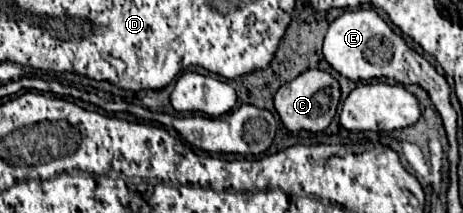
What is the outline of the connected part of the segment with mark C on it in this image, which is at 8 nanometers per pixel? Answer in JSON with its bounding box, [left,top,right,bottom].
[275,69,341,131]

